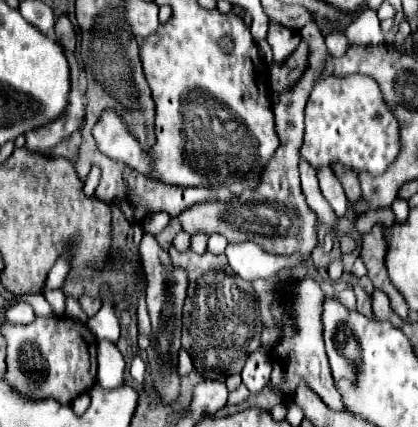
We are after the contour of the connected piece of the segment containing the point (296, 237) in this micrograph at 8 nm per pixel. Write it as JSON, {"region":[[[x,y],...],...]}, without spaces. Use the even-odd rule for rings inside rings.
{"region":[[[313,21],[301,29],[301,39],[309,45],[309,67],[305,69],[301,79],[291,89],[279,93],[279,101],[273,107],[277,133],[281,135],[281,147],[277,149],[277,155],[273,155],[273,159],[267,163],[265,175],[261,175],[259,187],[255,191],[241,193],[231,203],[213,201],[213,203],[201,203],[197,207],[185,209],[177,219],[183,227],[183,231],[187,231],[189,235],[221,233],[231,243],[245,243],[245,241],[259,239],[259,243],[261,245],[265,243],[265,247],[267,247],[263,251],[275,253],[275,255],[299,253],[303,257],[307,257],[313,251],[313,247],[317,245],[317,231],[315,231],[317,215],[307,205],[303,189],[301,189],[299,149],[303,145],[303,109],[305,109],[309,91],[313,89],[321,69],[327,63],[329,53],[327,53],[327,47],[323,45],[323,35],[321,35],[317,23],[313,23]],[[271,239],[283,241],[283,247],[281,249],[271,247],[271,243],[269,243]]]}

